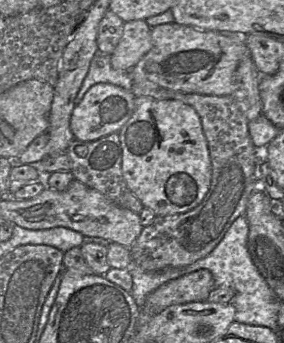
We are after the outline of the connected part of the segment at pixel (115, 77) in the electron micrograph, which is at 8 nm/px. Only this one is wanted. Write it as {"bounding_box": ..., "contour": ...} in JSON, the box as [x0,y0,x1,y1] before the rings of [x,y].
{"bounding_box":[75,51,132,105],"contour":[[[97,51],[90,63],[88,73],[75,98],[75,105],[78,105],[86,92],[98,83],[109,83],[126,91],[132,90],[132,78],[129,72],[114,69],[110,62],[110,55],[100,51]]]}

